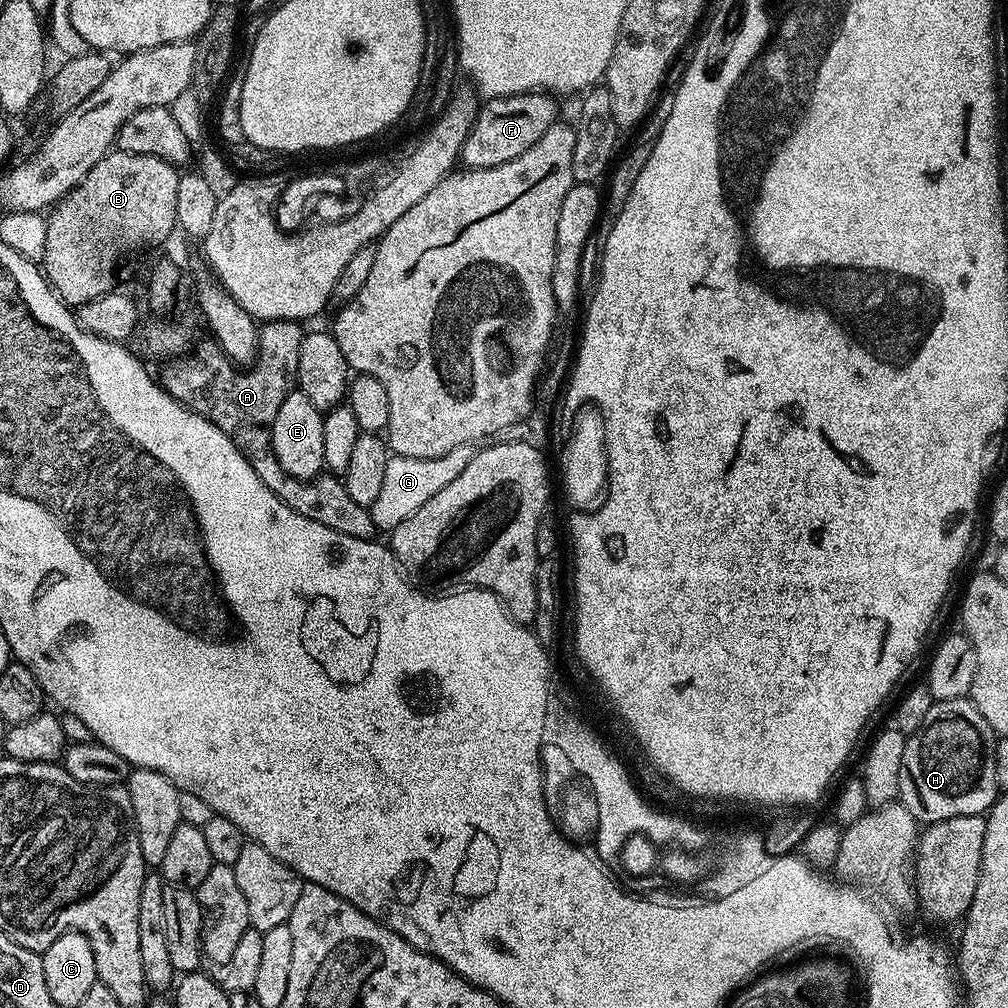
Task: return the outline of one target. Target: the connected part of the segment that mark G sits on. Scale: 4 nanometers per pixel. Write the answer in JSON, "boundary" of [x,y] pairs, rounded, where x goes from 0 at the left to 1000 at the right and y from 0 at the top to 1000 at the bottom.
{"boundary":[[[475,439],[459,440],[450,442],[442,450],[435,454],[403,454],[402,452],[386,451],[383,458],[383,471],[379,473],[379,486],[375,489],[375,494],[371,496],[368,502],[369,517],[371,522],[381,530],[388,530],[407,510],[415,510],[438,482],[446,482],[466,458],[476,449],[477,441]]]}

